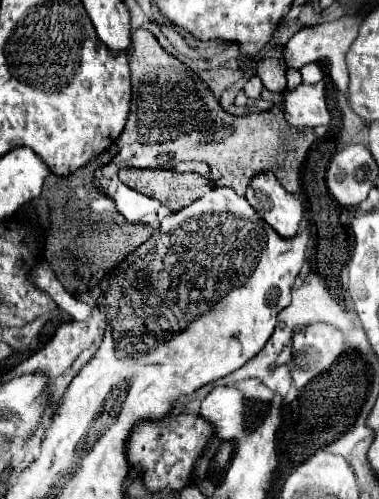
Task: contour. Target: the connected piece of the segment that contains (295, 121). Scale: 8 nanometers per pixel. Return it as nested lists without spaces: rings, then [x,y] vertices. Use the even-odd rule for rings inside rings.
[[[301,83],[293,91],[283,93],[285,119],[293,127],[317,127],[329,125],[331,115],[325,103],[325,83],[315,85]]]

